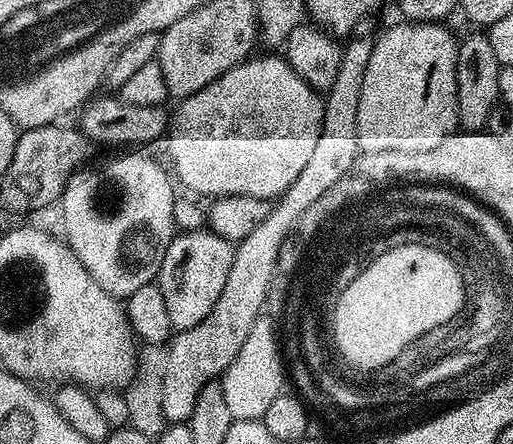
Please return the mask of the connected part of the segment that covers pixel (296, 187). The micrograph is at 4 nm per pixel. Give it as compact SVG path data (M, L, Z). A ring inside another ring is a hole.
M350 38L344 44L335 85L331 85L323 99L325 112L319 142L315 144L306 167L300 171L299 177L295 177L285 194L273 203L266 220L234 246L231 273L227 273L223 293L219 293L219 301L215 301L211 313L207 313L199 325L191 325L191 329L186 331L177 331L167 344L169 352L163 355L161 368L161 412L166 424L188 421L191 409L195 409L195 401L199 401L203 385L224 375L231 361L239 357L239 349L243 349L247 333L251 333L255 321L262 318L266 310L269 291L275 285L275 276L278 274L277 262L284 242L296 230L297 223L307 209L313 208L315 201L319 201L319 197L323 197L323 193L327 193L335 181L346 178L348 171L354 170L361 151L357 132L359 93L363 93L363 73L367 73L367 61L371 61L374 45L372 38L357 38Z

